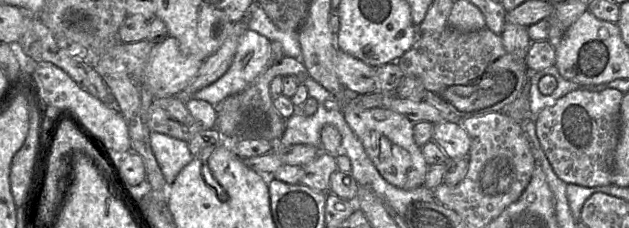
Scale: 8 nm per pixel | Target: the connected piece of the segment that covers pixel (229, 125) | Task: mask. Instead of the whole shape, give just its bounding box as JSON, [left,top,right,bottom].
[216,56,310,142]

